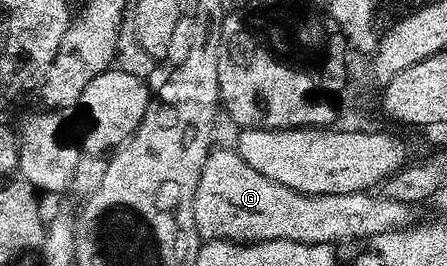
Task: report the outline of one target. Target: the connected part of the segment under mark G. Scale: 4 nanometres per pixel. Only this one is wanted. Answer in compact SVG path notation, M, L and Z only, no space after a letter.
M216 147L207 156L205 166L201 170L201 182L197 182L197 194L195 195L195 221L197 222L197 230L200 237L204 241L208 240L234 240L240 244L259 244L262 240L292 240L293 242L305 242L306 244L331 244L335 240L357 240L361 236L370 238L381 232L391 232L395 229L408 227L412 223L411 212L412 205L405 202L397 202L389 199L388 196L376 194L371 196L370 191L366 192L334 192L333 194L321 194L313 196L309 192L298 192L295 188L290 188L287 184L281 182L273 182L273 178L265 178L265 174L261 174L257 170L253 170L253 166L249 166L249 162L245 162L245 158L241 158L238 151L227 148Z

